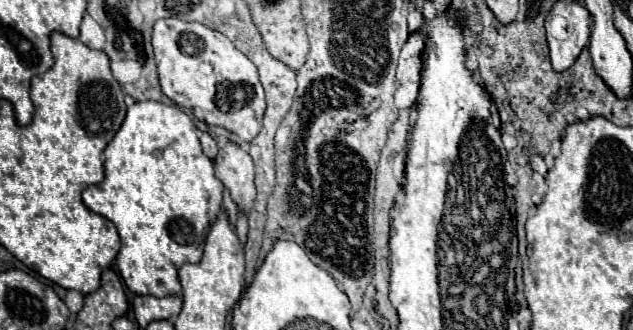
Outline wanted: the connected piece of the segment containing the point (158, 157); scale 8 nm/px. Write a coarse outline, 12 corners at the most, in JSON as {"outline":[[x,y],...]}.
{"outline":[[127,107],[105,179],[83,191],[119,231],[137,295],[181,297],[223,183],[191,117]]}

